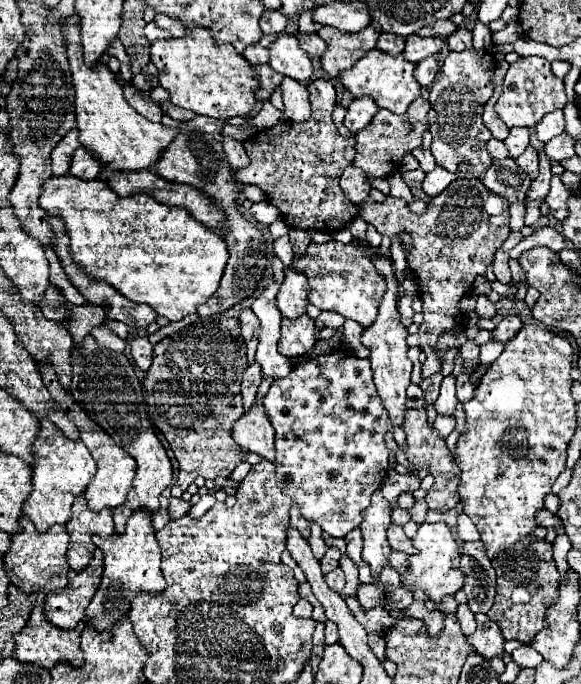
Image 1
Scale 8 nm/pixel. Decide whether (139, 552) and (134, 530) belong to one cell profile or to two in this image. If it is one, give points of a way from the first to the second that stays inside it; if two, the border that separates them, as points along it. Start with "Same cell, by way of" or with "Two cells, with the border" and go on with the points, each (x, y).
Same cell, by way of (131, 541)

